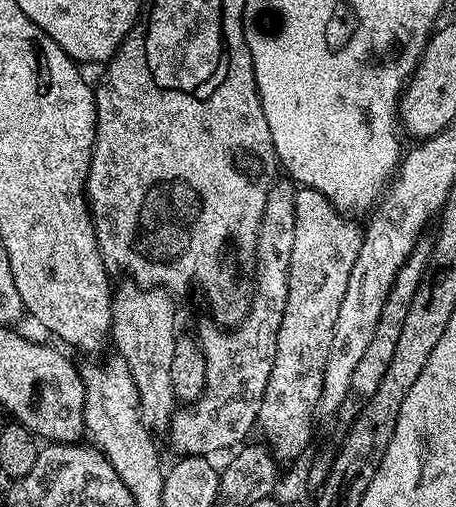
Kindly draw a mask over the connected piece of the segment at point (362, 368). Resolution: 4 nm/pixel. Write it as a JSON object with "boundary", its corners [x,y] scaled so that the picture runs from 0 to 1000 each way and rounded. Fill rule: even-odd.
{"boundary":[[[932,465],[912,475],[912,487],[899,497],[890,521],[873,536],[864,560],[855,568],[855,584],[846,584],[846,600],[838,600],[838,623],[829,623],[829,647],[820,647],[820,665],[803,684],[803,696],[776,726],[772,750],[774,779],[805,781],[829,773],[829,757],[838,757],[838,742],[846,742],[846,726],[855,726],[855,710],[864,704],[864,686],[873,680],[873,663],[882,663],[882,639],[890,631],[890,607],[899,592],[908,592],[908,576],[917,576],[917,560],[925,544],[939,538],[939,515],[947,509],[945,467]]]}

